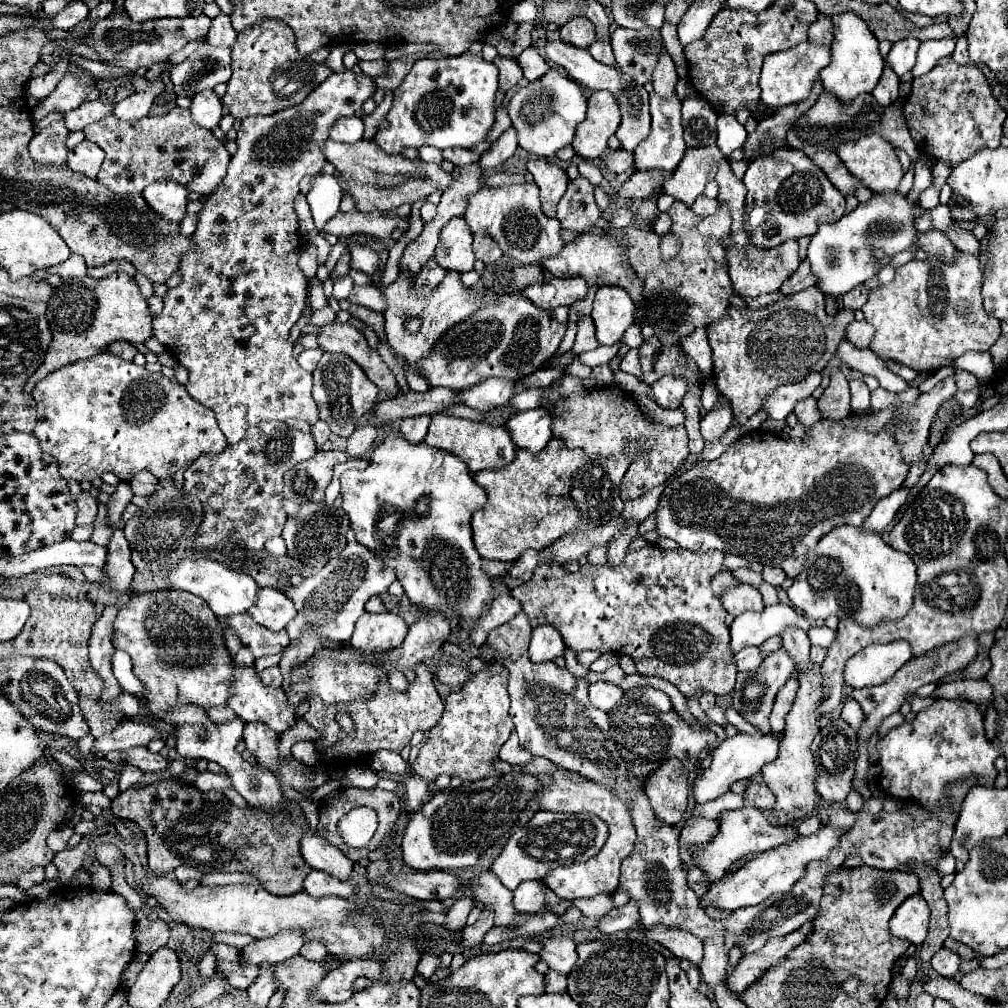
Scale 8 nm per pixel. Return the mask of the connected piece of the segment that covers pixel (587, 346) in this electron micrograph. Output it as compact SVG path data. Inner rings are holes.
M585 316L577 322L577 326L579 326L579 330L577 330L577 338L575 338L575 344L573 344L573 352L583 354L587 350L595 350L599 346L599 342L595 338L593 320L589 316Z

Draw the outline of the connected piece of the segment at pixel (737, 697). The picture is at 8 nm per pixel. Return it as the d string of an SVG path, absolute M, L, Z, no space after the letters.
M781 648L773 654L769 654L763 664L759 666L759 670L751 672L751 674L737 674L737 682L735 682L735 690L731 694L733 698L733 708L747 720L751 722L753 726L757 726L759 730L763 732L771 732L769 728L769 714L771 714L771 706L773 706L773 700L779 692L779 688L787 682L787 678L793 674L795 670L795 662L791 660L791 656Z

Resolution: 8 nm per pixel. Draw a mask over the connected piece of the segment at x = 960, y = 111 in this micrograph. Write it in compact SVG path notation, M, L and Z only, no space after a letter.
M947 56L927 74L913 78L913 90L905 100L905 118L921 154L957 166L977 150L1001 144L1007 112L995 102L991 86L977 64L957 64Z

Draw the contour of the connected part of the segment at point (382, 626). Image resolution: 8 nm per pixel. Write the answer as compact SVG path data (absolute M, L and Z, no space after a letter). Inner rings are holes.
M365 612L355 622L355 632L349 644L357 650L383 652L383 650L391 650L391 646L401 646L405 636L407 636L407 624L397 614Z

